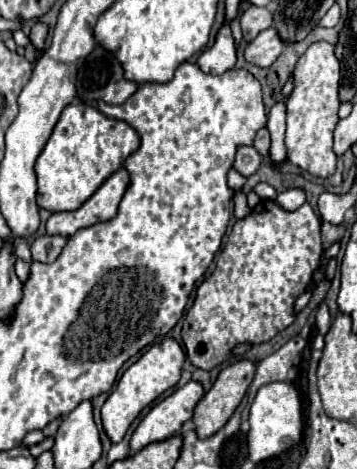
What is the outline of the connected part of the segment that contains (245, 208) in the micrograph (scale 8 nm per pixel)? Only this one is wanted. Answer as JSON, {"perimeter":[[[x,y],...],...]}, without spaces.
{"perimeter":[[[237,191],[233,197],[234,216],[236,219],[242,219],[251,213],[252,209],[247,204],[247,197],[243,191]]]}

